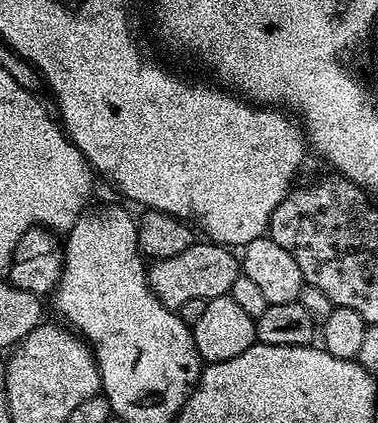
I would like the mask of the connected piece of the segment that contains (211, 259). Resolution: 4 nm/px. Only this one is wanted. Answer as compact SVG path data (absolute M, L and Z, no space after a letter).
M194 243L171 259L153 261L148 266L147 276L153 293L167 308L176 311L187 299L224 297L231 291L231 283L239 275L239 257L232 248L216 243Z

